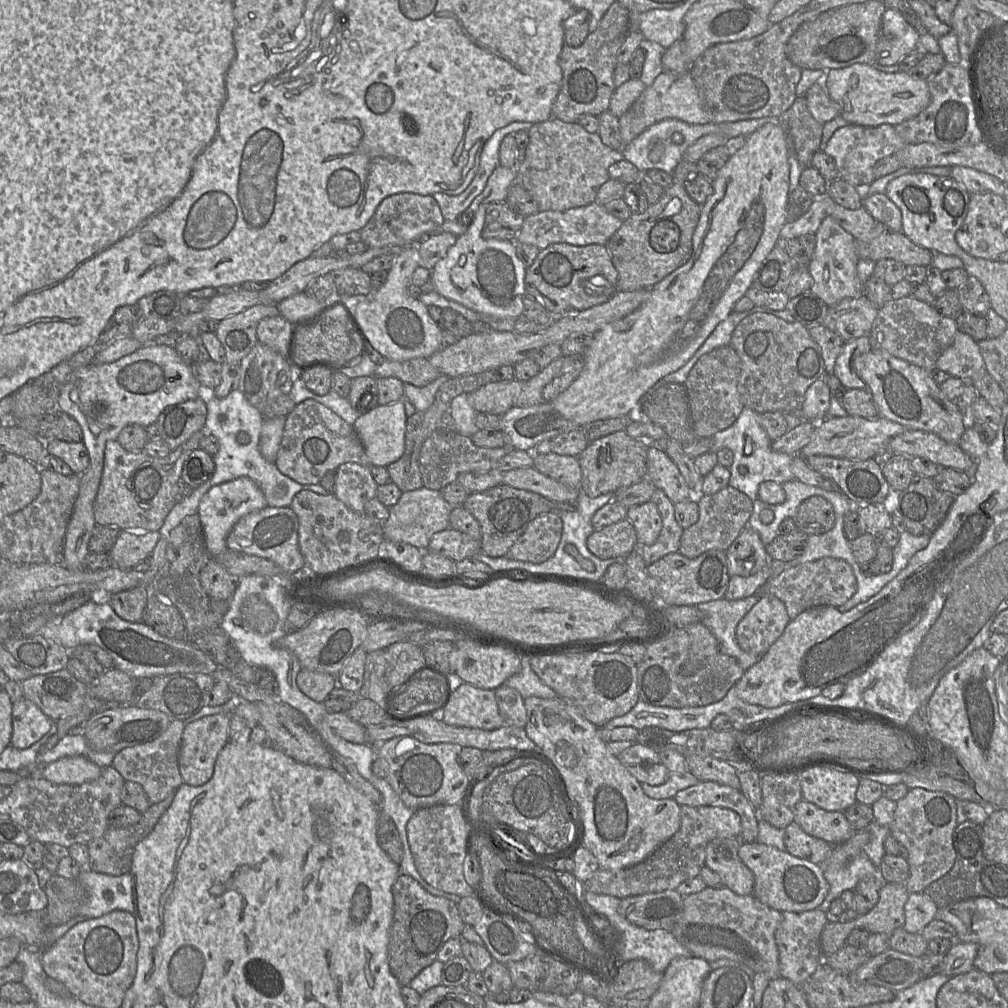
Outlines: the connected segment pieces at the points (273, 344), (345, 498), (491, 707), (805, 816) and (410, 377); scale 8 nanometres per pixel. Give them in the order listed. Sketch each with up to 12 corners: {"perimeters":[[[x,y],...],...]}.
{"perimeters":[[[281,315],[257,324],[258,342],[289,358],[293,325]],[[370,467],[337,468],[333,494],[365,513],[378,485]],[[457,681],[439,717],[451,726],[504,726],[493,690]],[[803,798],[794,821],[810,836],[839,845],[854,833],[842,811]],[[427,358],[384,359],[374,377],[426,386],[441,371]]]}

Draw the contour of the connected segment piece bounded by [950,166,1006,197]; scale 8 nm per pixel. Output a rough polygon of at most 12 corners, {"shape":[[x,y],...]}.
{"shape":[[952,166],[950,177],[969,194],[1006,197],[1005,184],[987,173]]}

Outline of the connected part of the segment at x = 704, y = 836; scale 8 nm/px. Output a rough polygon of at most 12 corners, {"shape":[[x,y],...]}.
{"shape":[[680,805],[679,830],[646,859],[599,868],[586,891],[620,899],[676,890],[706,846],[739,838],[731,809]]}

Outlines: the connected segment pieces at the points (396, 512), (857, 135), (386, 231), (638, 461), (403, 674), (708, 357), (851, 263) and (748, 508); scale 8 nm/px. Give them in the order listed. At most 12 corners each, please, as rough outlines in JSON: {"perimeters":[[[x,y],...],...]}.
{"perimeters":[[[440,490],[403,492],[388,508],[384,539],[427,550],[450,528]],[[847,124],[822,150],[838,178],[859,189],[874,165],[906,145],[894,125]],[[432,195],[387,196],[360,230],[368,247],[417,245],[444,222]],[[619,430],[579,454],[591,498],[646,477],[648,446]],[[407,640],[367,652],[359,697],[386,697],[426,661]],[[730,345],[702,355],[684,385],[693,428],[712,437],[744,409]],[[822,220],[808,263],[828,306],[863,295],[855,238]],[[729,485],[698,496],[698,520],[678,551],[726,551],[747,527],[753,501]]]}

